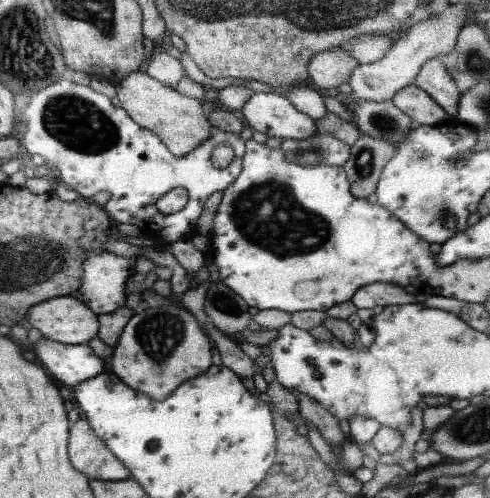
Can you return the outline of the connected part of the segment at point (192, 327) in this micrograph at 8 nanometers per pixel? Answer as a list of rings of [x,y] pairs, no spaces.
[[[181,301],[171,306],[139,309],[125,324],[114,346],[111,372],[134,390],[149,394],[153,400],[165,400],[184,379],[196,377],[213,365],[211,345],[197,320]]]

